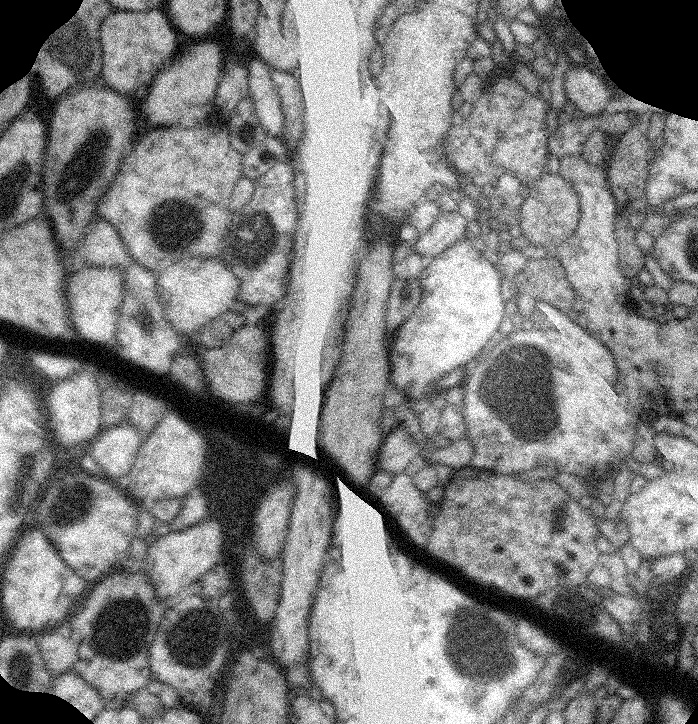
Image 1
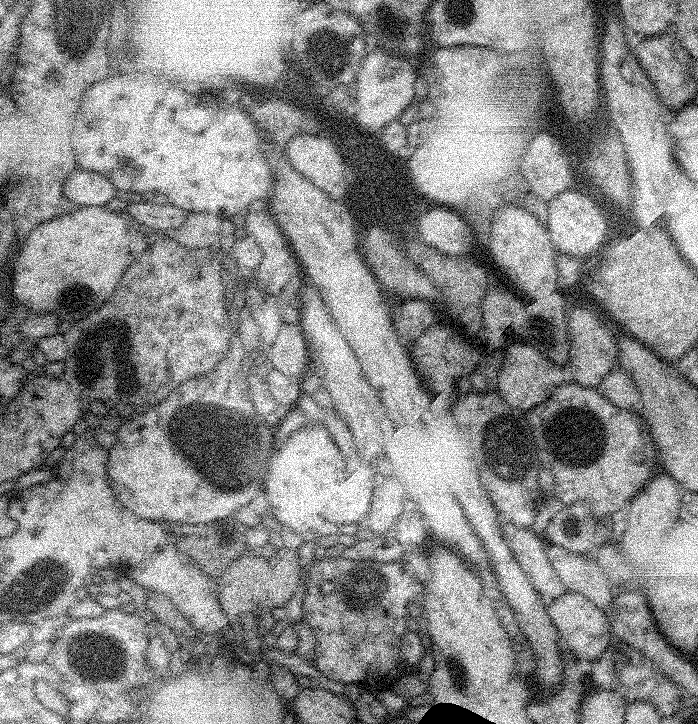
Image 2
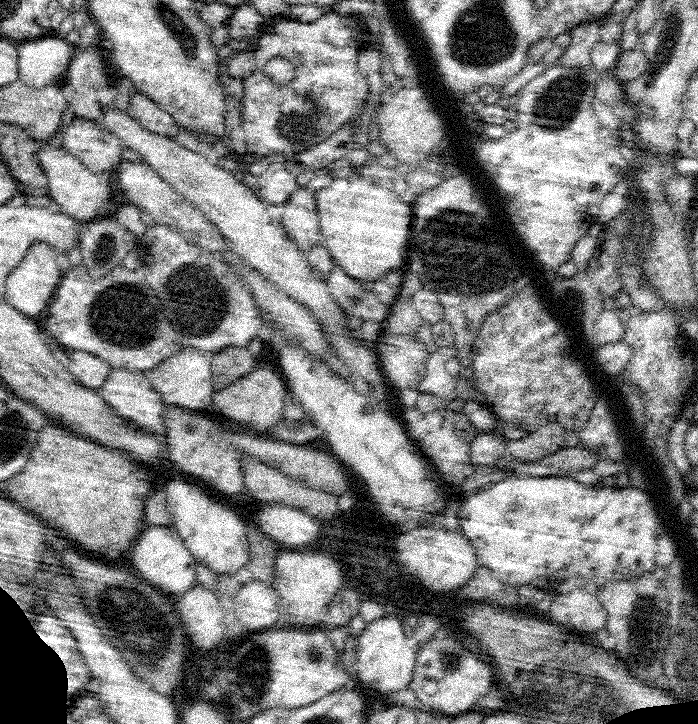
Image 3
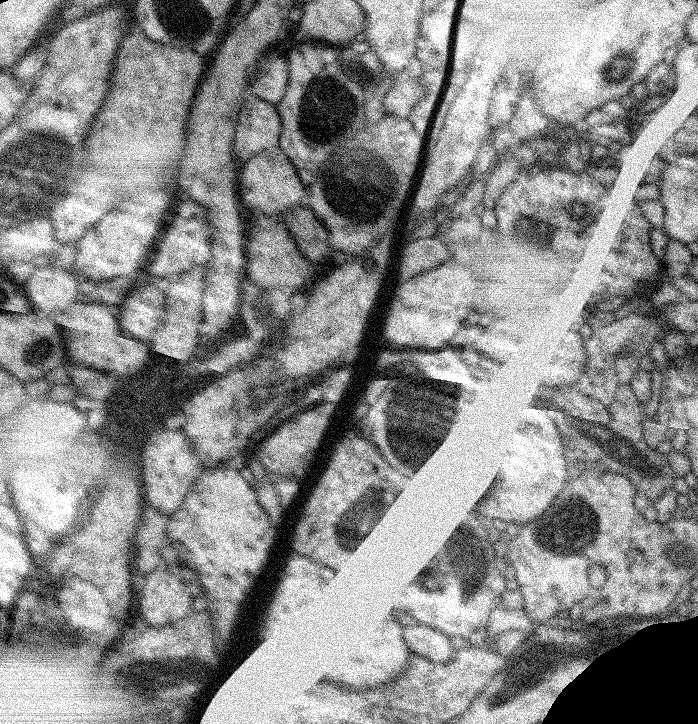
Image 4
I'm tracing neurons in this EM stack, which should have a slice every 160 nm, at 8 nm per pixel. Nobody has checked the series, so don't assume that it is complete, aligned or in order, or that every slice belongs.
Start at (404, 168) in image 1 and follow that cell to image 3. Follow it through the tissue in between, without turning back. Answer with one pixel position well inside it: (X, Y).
(155, 37)

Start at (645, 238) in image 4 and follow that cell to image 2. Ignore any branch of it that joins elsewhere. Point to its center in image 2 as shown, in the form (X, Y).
(359, 627)

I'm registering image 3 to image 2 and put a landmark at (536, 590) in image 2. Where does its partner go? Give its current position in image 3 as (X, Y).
(136, 163)

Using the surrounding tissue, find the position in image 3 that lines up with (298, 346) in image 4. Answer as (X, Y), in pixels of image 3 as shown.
(341, 397)

